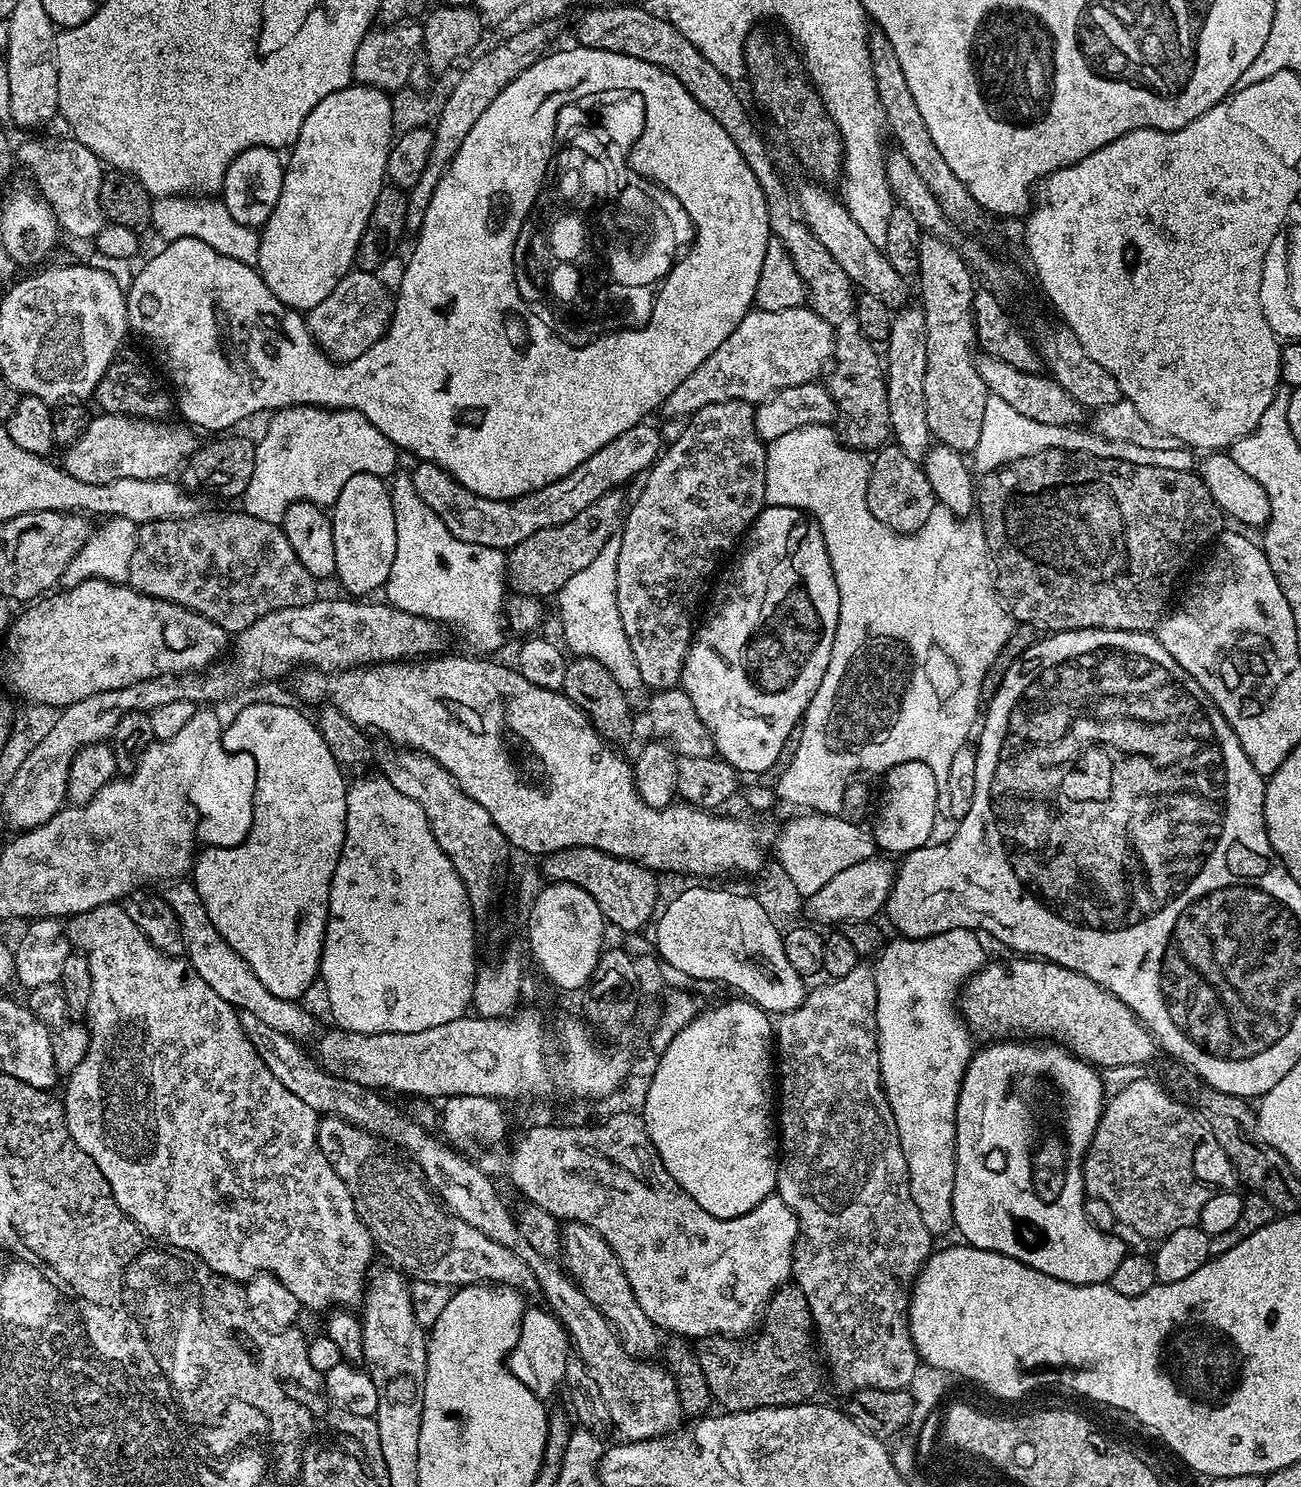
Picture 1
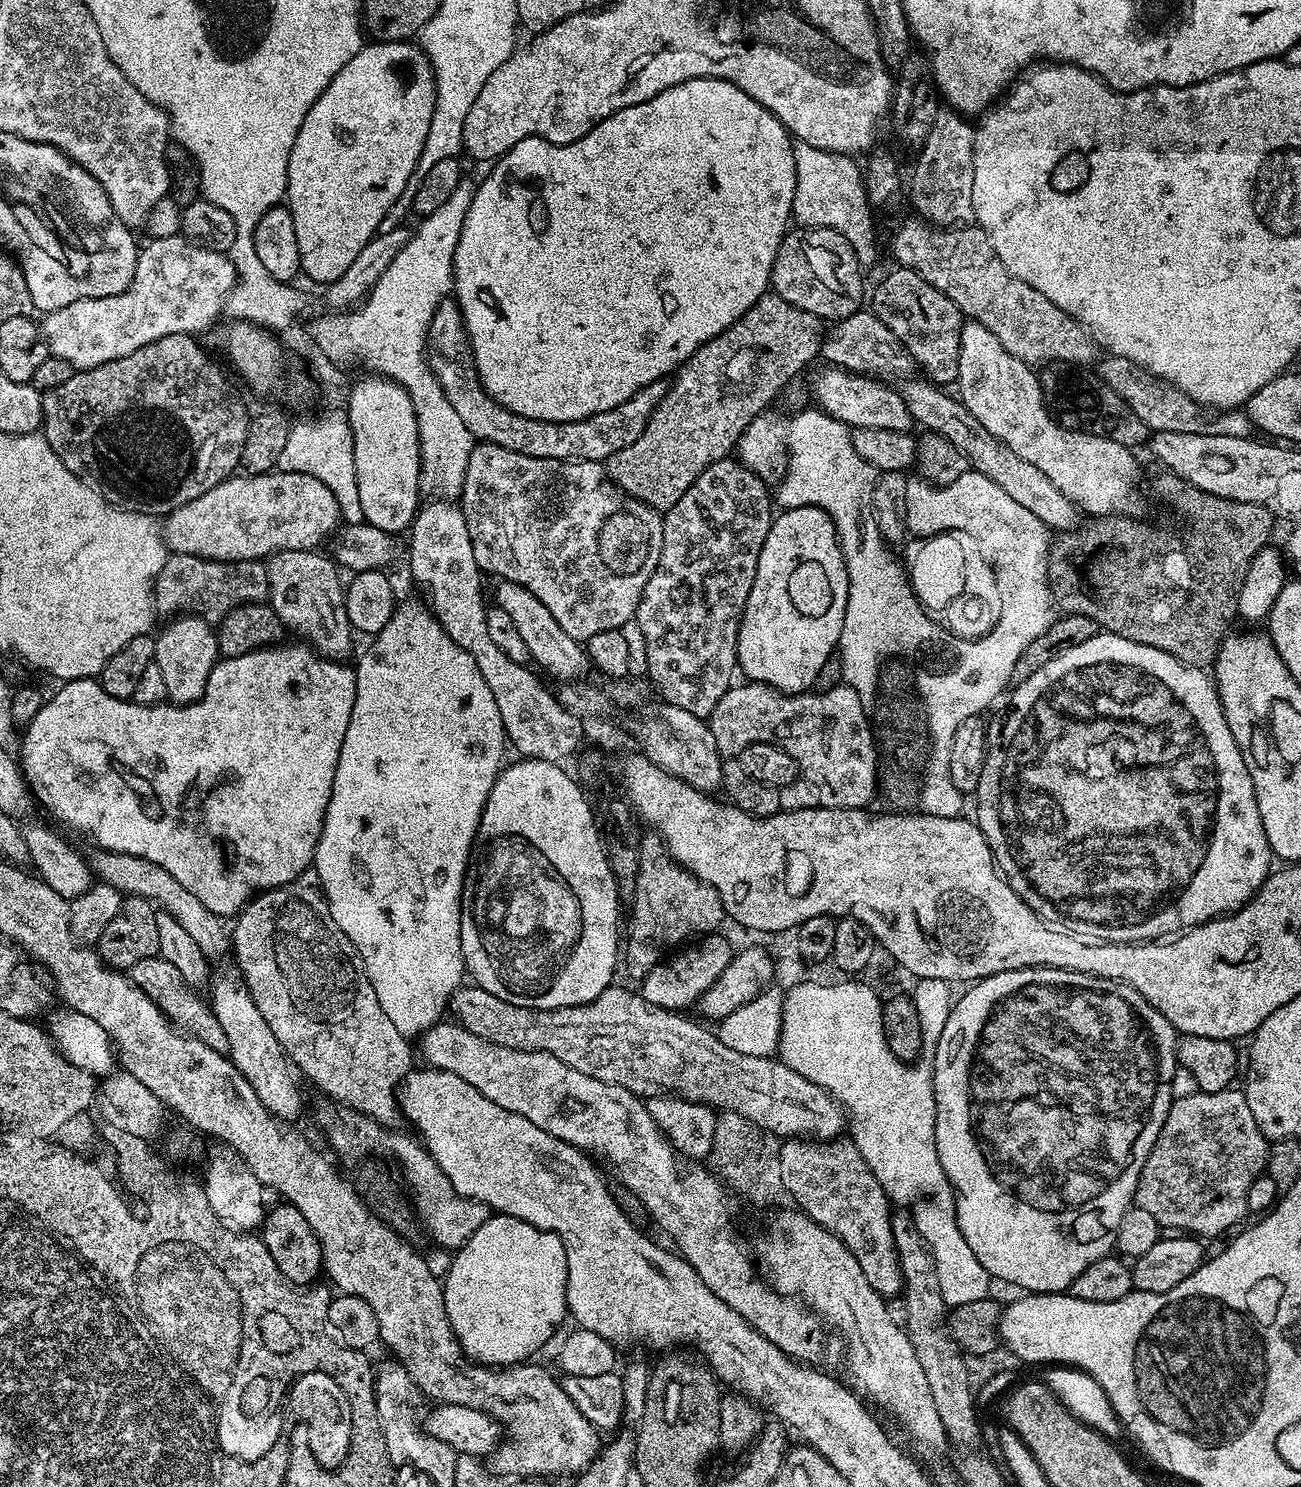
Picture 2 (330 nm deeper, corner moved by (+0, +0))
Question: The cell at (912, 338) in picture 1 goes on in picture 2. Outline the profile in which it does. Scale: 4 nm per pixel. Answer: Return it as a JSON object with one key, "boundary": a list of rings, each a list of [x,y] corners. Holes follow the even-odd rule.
{"boundary":[[[941,106],[938,114],[934,114],[934,126],[918,150],[920,161],[912,172],[912,208],[919,219],[942,228],[968,226],[975,221],[972,197],[975,137],[975,127],[953,108]]]}

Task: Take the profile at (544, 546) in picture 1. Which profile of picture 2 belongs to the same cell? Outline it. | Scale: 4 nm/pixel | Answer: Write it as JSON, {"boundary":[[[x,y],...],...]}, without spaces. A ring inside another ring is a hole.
{"boundary":[[[765,294],[762,298],[758,298],[758,302],[754,302],[754,306],[750,306],[750,310],[742,318],[738,318],[738,322],[734,322],[734,326],[730,326],[726,330],[722,330],[722,334],[718,334],[714,338],[710,338],[710,342],[706,342],[700,349],[692,355],[692,358],[680,365],[675,373],[674,379],[667,385],[662,402],[654,410],[654,414],[650,418],[650,422],[646,426],[646,430],[642,430],[642,434],[638,434],[638,442],[626,446],[626,450],[618,450],[618,454],[614,454],[606,461],[606,475],[616,487],[621,488],[626,495],[632,496],[635,500],[640,500],[646,506],[656,509],[657,512],[663,514],[668,512],[674,506],[674,502],[678,502],[678,498],[682,498],[682,494],[686,494],[686,490],[690,490],[690,486],[698,478],[698,474],[702,474],[702,470],[706,470],[709,464],[718,462],[733,455],[734,449],[740,443],[740,436],[746,430],[746,426],[750,426],[750,422],[758,415],[765,411],[764,408],[784,387],[788,382],[815,356],[819,357],[822,352],[822,321],[819,316],[803,312],[800,308],[794,307],[790,302],[783,300],[781,296],[775,294]]]}

